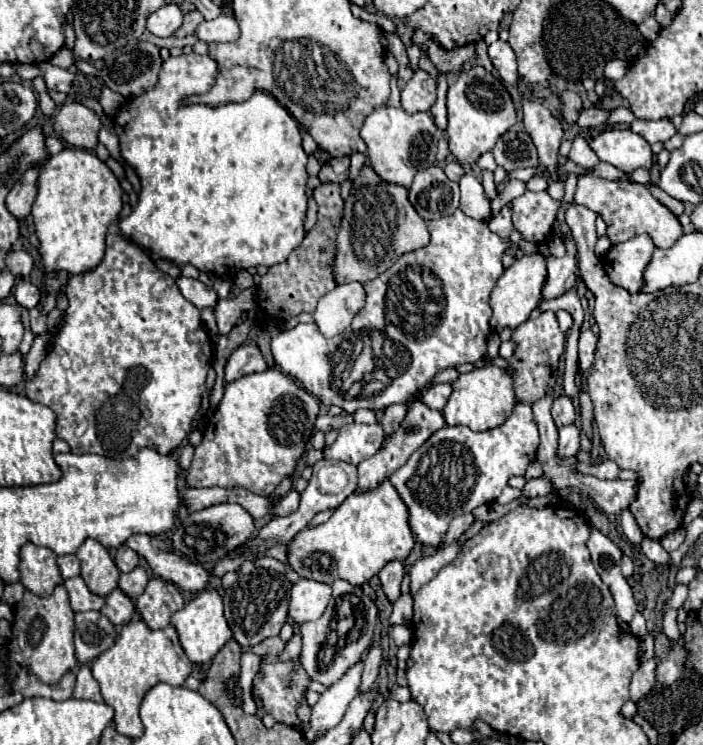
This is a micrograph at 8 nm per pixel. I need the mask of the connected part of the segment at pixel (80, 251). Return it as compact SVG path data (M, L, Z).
M67 147L49 157L43 167L43 177L39 177L39 193L31 211L45 269L81 275L97 267L105 253L107 229L117 219L119 211L121 185L95 153Z

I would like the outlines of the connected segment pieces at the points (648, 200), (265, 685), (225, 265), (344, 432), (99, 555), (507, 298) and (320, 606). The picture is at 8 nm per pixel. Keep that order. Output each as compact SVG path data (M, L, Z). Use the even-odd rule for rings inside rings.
M581 175L577 179L577 191L573 201L579 201L579 205L587 205L595 213L603 215L607 223L607 235L613 245L623 243L635 235L647 233L651 235L657 247L667 249L683 235L683 227L679 219L665 205L661 205L645 185L639 185L639 183L631 183L631 181L619 183L619 181L593 177L593 175Z
M263 661L259 667L259 673L253 677L251 693L253 693L253 699L255 701L259 699L265 711L271 713L277 723L289 725L293 729L303 729L303 723L297 717L297 707L305 699L309 683L311 683L311 677L307 675L307 671L301 667L299 661L277 661L277 663Z
M179 55L179 57L169 57L167 61L163 61L161 73L159 73L159 83L135 97L123 103L123 107L119 109L119 113L115 115L115 133L119 137L119 147L121 147L121 155L127 159L127 163L137 171L139 179L141 179L141 195L139 195L139 203L133 209L133 213L125 219L119 221L119 229L125 237L129 237L133 243L137 243L139 247L145 247L151 251L151 257L155 259L169 259L177 265L195 265L199 271L215 277L215 269L217 269L217 277L233 277L235 271L239 269L249 269L249 267L257 267L257 265L277 265L283 263L291 251L295 251L295 247L303 241L305 237L305 229L303 229L303 221L307 215L307 153L303 151L301 145L301 131L299 131L299 123L293 119L293 115L279 103L275 101L269 93L253 93L251 99L243 101L243 103L227 103L227 105L205 105L205 103L197 103L197 105L185 105L183 101L191 95L201 95L207 93L217 77L217 63L209 57L209 55Z
M349 423L339 429L335 443L329 449L325 449L325 457L359 465L359 461L373 457L379 451L383 437L385 433L379 423L373 425Z
M87 539L79 547L77 557L81 561L81 577L87 581L91 593L107 597L117 587L119 579L119 569L113 563L109 551L99 541Z
M533 253L523 255L517 259L505 273L499 277L493 293L491 293L491 327L495 331L501 331L505 327L519 327L523 321L527 321L529 313L543 301L543 285L547 281L547 255Z
M301 579L299 583L293 585L291 591L291 603L289 603L289 623L307 623L315 621L323 615L329 597L331 597L331 585L311 581L311 579Z

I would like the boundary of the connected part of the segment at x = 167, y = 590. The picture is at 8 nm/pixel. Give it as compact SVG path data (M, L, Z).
M159 577L149 579L143 595L135 601L141 619L151 629L165 629L171 623L171 615L185 605L185 597L177 585L171 581L163 581Z

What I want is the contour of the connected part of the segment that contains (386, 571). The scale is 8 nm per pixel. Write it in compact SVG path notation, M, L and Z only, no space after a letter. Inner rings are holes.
M389 561L381 571L379 571L379 579L383 583L383 591L385 595L391 599L391 603L395 603L401 595L401 579L403 579L403 563L401 561Z

